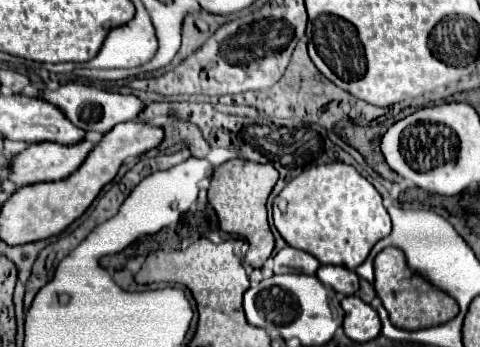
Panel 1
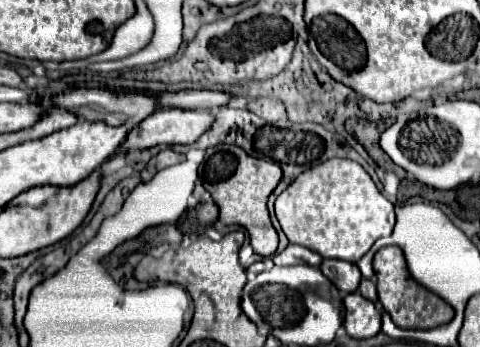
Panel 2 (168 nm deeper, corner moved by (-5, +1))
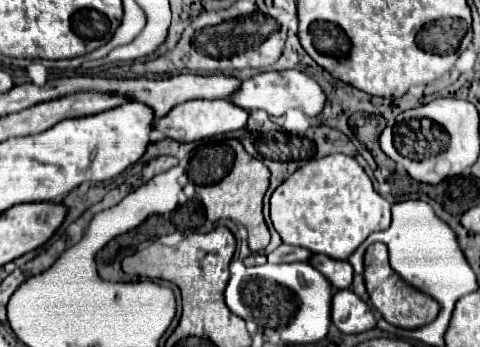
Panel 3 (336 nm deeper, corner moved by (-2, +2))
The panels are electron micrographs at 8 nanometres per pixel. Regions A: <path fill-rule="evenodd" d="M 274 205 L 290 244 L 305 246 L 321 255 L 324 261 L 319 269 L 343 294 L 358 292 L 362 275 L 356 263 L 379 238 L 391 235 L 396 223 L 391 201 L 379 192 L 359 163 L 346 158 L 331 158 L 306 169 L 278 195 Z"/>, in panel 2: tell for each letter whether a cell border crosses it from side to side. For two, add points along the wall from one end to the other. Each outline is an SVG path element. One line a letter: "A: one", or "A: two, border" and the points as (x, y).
A: two, border (324, 260), (326, 258), (339, 257), (355, 264)

